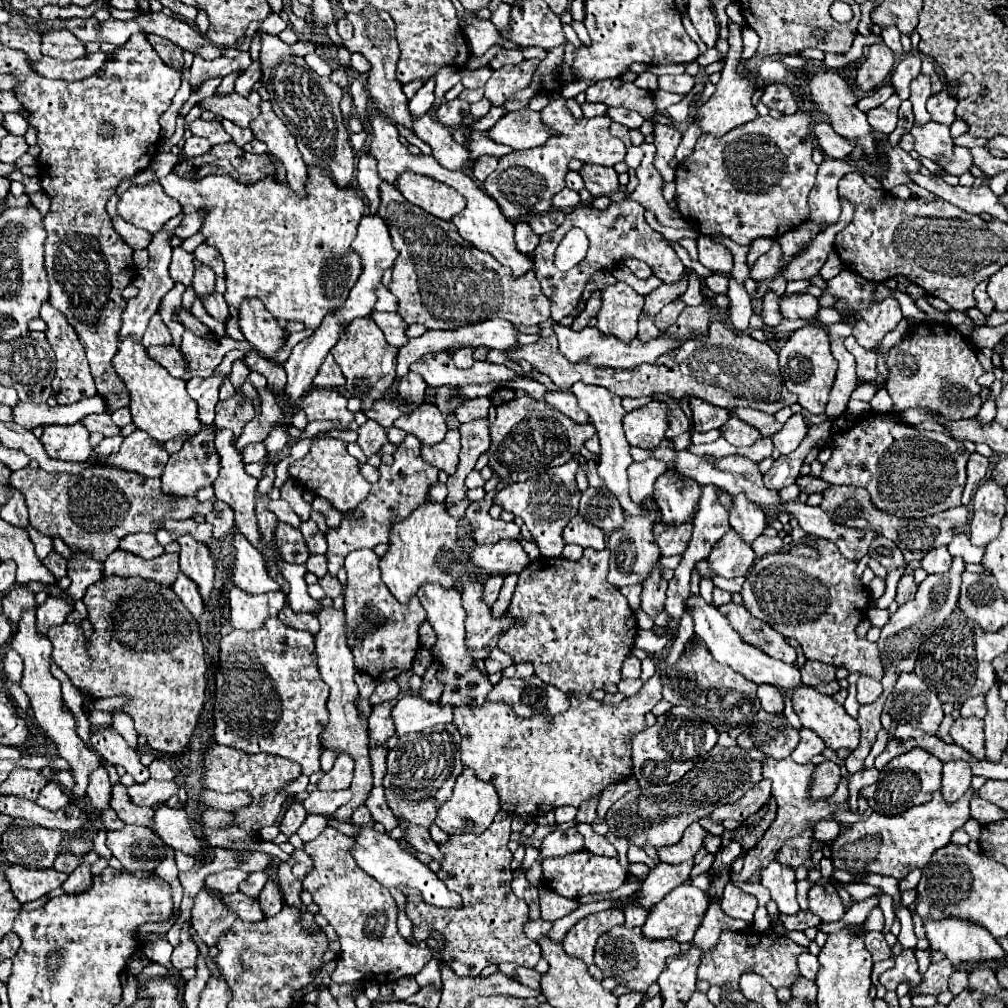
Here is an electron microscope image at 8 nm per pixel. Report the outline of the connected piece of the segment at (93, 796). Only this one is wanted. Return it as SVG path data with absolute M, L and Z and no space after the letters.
M99 767L97 771L91 773L87 795L89 795L91 805L97 811L105 811L109 807L109 801L111 801L111 781L109 781L109 775L107 775L107 771L103 767Z

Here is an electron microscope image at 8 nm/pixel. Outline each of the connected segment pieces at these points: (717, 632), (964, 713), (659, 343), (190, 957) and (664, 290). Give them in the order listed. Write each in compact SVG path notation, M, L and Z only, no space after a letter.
M689 597L687 603L685 603L685 607L691 609L691 615L693 615L693 621L695 621L695 635L705 643L705 647L709 649L709 653L713 655L713 659L717 663L733 667L735 671L739 671L743 677L747 677L749 681L753 681L757 685L767 683L767 685L775 685L779 689L795 689L795 687L803 685L797 665L771 659L769 655L761 653L759 649L743 643L741 635L737 635L737 631L731 629L731 625L727 623L727 619L713 605L705 603L701 597Z
M971 697L971 699L967 699L967 701L963 703L963 707L961 707L961 717L971 717L971 715L975 715L975 717L983 719L985 709L987 709L985 697Z
M555 323L553 329L555 329L555 335L559 337L559 351L563 357L567 357L567 361L571 361L571 363L587 361L595 367L623 367L623 369L631 369L631 367L641 365L641 363L655 363L659 355L673 351L683 341L693 337L693 335L689 335L685 339L671 339L665 333L661 333L657 339L653 339L649 343L641 343L639 339L633 339L629 345L625 345L619 339L615 339L613 335L599 331L597 327L585 327L583 331L573 331L571 327L563 327L563 325Z
M187 925L181 931L181 943L179 943L179 947L173 949L173 955L171 955L171 963L179 971L183 971L187 967L195 967L195 961L197 961L197 947L189 939L189 929L191 929L191 925Z
M687 277L683 281L679 281L679 283L673 283L673 285L661 283L657 289L653 289L651 293L645 295L645 307L643 307L641 313L645 317L657 315L657 311L663 309L667 303L679 299L685 293L685 289L687 289Z

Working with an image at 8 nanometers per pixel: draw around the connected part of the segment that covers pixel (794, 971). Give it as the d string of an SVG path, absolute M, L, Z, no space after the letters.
M723 931L719 935L717 945L711 951L705 951L705 955L701 957L697 979L719 987L721 993L725 995L727 991L739 991L741 975L747 971L753 971L765 977L775 989L781 989L781 987L791 989L793 983L801 977L797 967L797 957L801 953L807 953L809 949L793 943L787 935L773 939L769 933L751 933L751 939L743 939L743 937L745 935L741 931Z

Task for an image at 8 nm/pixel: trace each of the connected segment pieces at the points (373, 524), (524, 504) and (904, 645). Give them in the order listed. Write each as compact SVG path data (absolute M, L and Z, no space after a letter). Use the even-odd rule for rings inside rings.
M407 435L405 441L397 447L393 453L393 463L391 465L379 465L379 481L371 485L371 491L359 507L343 513L343 521L339 527L329 529L325 533L327 537L327 563L329 563L329 573L337 575L337 571L343 567L343 559L353 551L353 549L363 549L369 547L373 549L379 543L389 543L389 533L391 525L405 519L411 511L415 511L421 503L429 499L429 489L433 485L431 481L431 471L435 467L427 465L421 459L421 443L415 435ZM355 513L361 513L361 517L355 517Z
M569 459L565 465L553 467L551 471L545 471L543 475L533 475L523 483L513 483L501 489L495 497L493 503L503 507L505 511L511 511L513 515L521 517L529 531L533 533L537 547L543 557L561 557L565 541L561 537L563 527L577 515L579 511L579 495L581 491L577 489L575 473L579 469L577 459Z
M953 557L953 565L947 573L927 575L927 579L919 585L915 599L901 605L891 615L889 623L881 629L881 637L879 637L877 645L879 645L881 659L883 659L883 669L885 669L885 675L881 679L883 691L893 689L899 673L913 671L923 639L927 639L927 635L931 635L931 631L935 631L937 625L943 625L947 621L947 617L953 613L953 609L957 607L957 599L959 599L959 585L961 585L963 571L965 571L965 561L959 557Z

